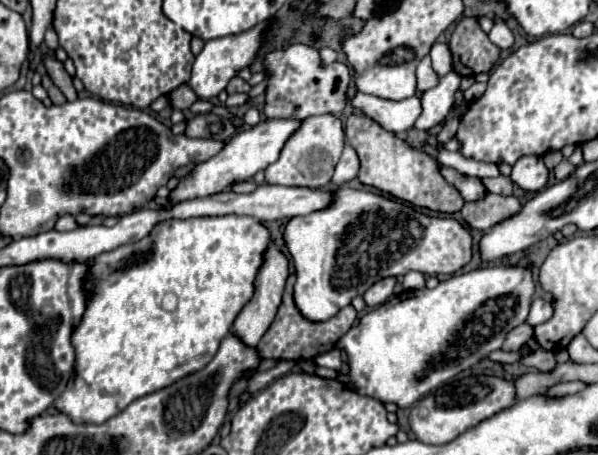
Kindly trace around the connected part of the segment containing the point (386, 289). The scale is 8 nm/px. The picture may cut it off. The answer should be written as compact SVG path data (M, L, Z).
M383 278L383 280L375 282L375 284L373 284L365 294L363 294L367 306L375 308L375 306L381 306L383 302L387 302L389 296L393 294L395 282L397 282L397 278Z

